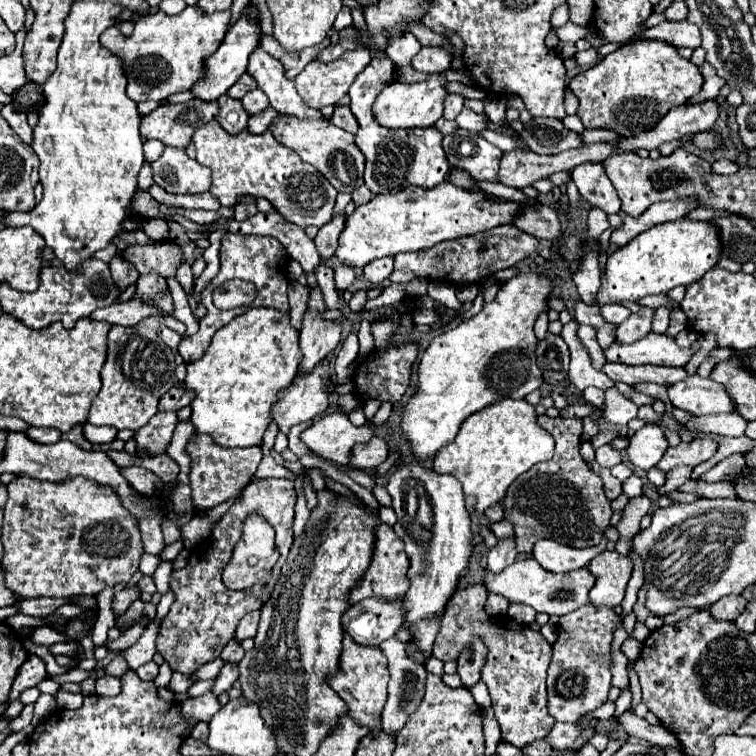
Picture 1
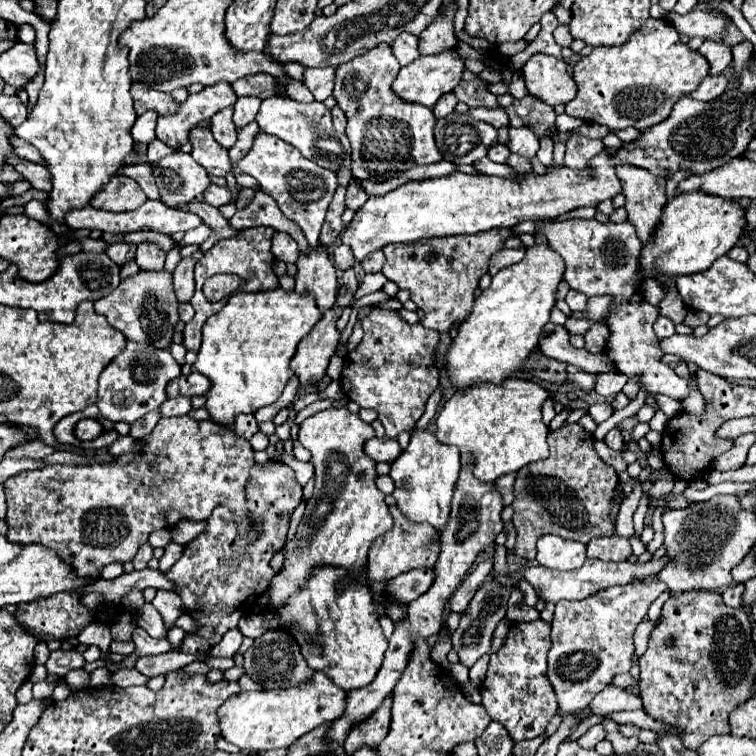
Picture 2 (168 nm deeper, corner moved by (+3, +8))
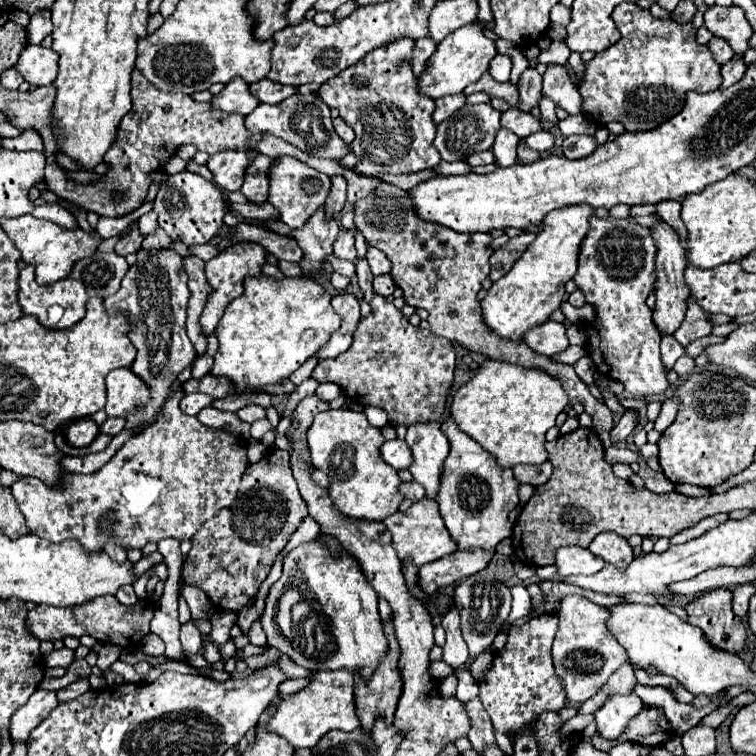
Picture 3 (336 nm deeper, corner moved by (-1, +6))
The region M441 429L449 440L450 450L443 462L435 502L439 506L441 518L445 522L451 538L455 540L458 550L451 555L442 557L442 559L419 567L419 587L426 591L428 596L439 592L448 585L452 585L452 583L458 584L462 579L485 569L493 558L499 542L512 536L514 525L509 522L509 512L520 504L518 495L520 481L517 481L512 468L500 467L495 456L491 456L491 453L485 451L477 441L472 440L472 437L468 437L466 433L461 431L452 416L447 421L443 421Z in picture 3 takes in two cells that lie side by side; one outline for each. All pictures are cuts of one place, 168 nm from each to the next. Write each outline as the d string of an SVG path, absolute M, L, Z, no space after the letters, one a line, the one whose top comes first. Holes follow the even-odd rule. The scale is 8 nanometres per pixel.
M452 416L443 421L441 429L450 446L435 497L441 518L458 549L496 550L499 542L512 536L514 525L509 522L509 512L520 504L520 481L512 468L500 467L495 456L461 431Z
M481 548L458 549L442 559L426 563L419 567L419 587L431 596L452 583L458 584L485 569L495 552Z

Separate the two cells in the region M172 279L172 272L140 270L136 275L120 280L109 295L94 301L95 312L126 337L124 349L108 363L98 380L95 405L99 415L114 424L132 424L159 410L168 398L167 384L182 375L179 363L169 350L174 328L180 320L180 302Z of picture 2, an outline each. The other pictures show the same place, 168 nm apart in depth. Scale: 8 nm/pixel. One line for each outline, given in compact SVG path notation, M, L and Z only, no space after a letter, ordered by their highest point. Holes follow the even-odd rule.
M140 270L136 275L120 280L118 287L109 295L94 301L95 312L106 318L126 338L168 349L175 334L176 323L180 320L180 302L176 297L172 279L172 272Z
M126 338L124 349L114 356L99 377L95 402L99 415L114 424L118 422L132 424L142 420L150 412L159 410L159 406L162 406L168 398L167 384L180 375L182 375L181 367L169 348L157 348L146 342L139 343Z

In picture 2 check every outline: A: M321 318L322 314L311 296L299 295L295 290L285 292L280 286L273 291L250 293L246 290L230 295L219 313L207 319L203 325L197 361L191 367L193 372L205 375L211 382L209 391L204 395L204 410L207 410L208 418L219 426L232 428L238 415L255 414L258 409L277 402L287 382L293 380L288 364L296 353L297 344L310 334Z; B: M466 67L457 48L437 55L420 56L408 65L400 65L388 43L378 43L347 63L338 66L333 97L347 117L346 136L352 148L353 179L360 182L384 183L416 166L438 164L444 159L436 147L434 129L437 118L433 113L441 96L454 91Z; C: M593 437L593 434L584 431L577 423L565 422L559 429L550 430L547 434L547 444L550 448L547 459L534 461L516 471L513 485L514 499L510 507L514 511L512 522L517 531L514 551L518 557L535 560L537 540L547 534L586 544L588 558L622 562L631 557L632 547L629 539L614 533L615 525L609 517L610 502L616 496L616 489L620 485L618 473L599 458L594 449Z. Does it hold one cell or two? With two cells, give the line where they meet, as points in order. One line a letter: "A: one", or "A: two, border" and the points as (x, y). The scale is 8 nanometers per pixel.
A: one
B: two, border (402, 66), (392, 81), (391, 91), (403, 101), (418, 102), (432, 110)
C: two, border (614, 534), (594, 537), (586, 544)

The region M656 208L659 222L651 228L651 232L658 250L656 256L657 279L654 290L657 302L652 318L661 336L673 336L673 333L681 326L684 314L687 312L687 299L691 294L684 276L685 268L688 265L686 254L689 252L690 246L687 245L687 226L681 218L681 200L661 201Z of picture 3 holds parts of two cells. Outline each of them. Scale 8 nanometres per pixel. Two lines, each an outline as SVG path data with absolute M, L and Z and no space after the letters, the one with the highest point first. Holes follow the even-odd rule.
M665 200L658 203L656 211L656 216L658 216L659 221L667 222L673 230L675 230L676 236L679 237L680 245L686 252L689 252L690 246L687 245L687 226L683 223L681 218L681 200Z
M659 221L658 224L651 228L651 232L658 250L656 256L657 279L654 290L657 302L652 318L661 336L673 336L673 333L681 326L684 314L687 312L687 299L691 294L684 276L685 268L688 265L686 260L687 252L680 245L680 240L676 236L675 230L667 222Z

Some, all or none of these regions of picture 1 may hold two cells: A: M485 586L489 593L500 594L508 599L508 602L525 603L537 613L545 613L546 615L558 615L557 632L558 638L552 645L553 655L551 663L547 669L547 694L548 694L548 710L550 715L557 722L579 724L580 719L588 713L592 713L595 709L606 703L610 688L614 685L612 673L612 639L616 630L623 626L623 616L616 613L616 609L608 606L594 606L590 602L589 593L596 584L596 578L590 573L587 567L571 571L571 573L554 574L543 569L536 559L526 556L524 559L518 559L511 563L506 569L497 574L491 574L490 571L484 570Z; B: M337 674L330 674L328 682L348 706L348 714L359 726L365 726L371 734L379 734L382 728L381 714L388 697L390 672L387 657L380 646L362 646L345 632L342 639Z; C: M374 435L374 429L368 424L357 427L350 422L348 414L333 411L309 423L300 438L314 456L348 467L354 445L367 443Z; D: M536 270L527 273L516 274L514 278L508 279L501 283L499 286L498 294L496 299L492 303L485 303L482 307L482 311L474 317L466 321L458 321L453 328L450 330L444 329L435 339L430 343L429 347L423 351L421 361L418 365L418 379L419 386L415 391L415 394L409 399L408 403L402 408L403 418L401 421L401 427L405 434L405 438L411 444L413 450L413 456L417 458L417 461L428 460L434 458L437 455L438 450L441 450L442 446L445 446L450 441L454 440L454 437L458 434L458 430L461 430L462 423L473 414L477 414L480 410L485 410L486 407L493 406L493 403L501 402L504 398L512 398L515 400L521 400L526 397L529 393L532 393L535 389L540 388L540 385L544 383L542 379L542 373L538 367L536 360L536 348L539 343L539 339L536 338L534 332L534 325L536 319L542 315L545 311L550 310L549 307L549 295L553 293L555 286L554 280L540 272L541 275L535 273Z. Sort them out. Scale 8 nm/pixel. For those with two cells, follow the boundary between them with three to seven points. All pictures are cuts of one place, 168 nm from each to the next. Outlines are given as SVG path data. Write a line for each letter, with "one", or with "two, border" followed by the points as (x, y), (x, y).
A: two, border (590, 602), (574, 609), (559, 616)
B: one
C: one
D: one

